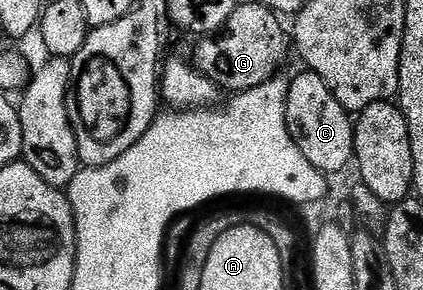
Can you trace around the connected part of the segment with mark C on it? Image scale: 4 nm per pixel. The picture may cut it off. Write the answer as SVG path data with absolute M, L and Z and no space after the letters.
M302 71L290 77L285 106L289 134L293 142L297 142L297 150L305 154L309 166L324 174L343 172L347 167L352 167L355 158L355 120L352 113L347 112L341 102L337 102L333 90L329 90L321 74Z

